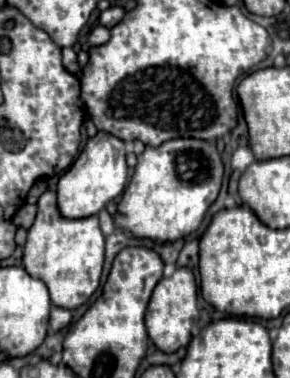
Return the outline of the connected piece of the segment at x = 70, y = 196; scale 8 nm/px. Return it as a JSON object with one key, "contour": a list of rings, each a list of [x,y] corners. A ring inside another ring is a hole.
{"contour":[[[98,132],[94,138],[88,140],[80,156],[62,174],[58,180],[58,206],[62,206],[62,214],[66,218],[86,218],[98,214],[110,200],[118,198],[128,180],[128,164],[126,164],[126,144],[124,140]]]}

